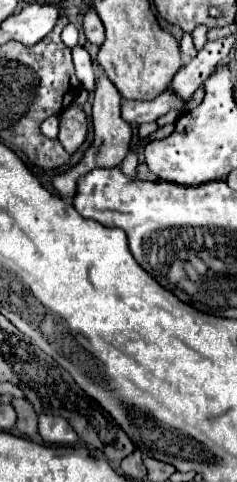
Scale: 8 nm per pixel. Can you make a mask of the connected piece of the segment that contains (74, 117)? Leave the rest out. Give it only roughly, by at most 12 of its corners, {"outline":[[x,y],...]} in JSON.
{"outline":[[82,107],[60,115],[58,141],[68,153],[80,149],[88,133]]}

